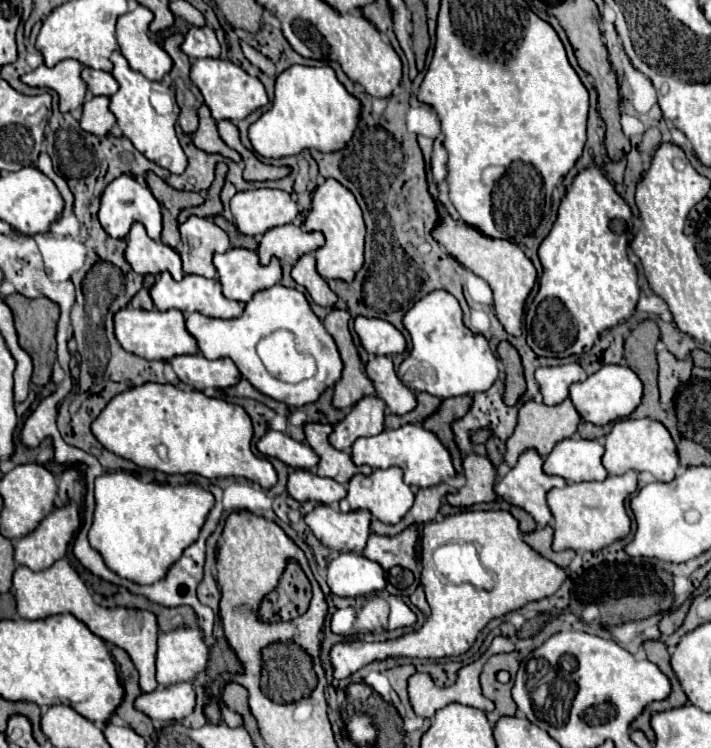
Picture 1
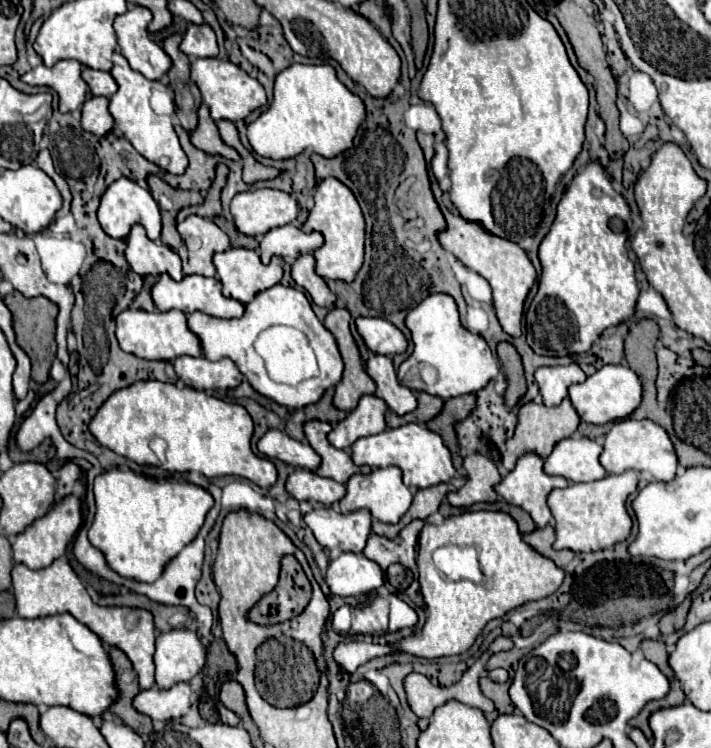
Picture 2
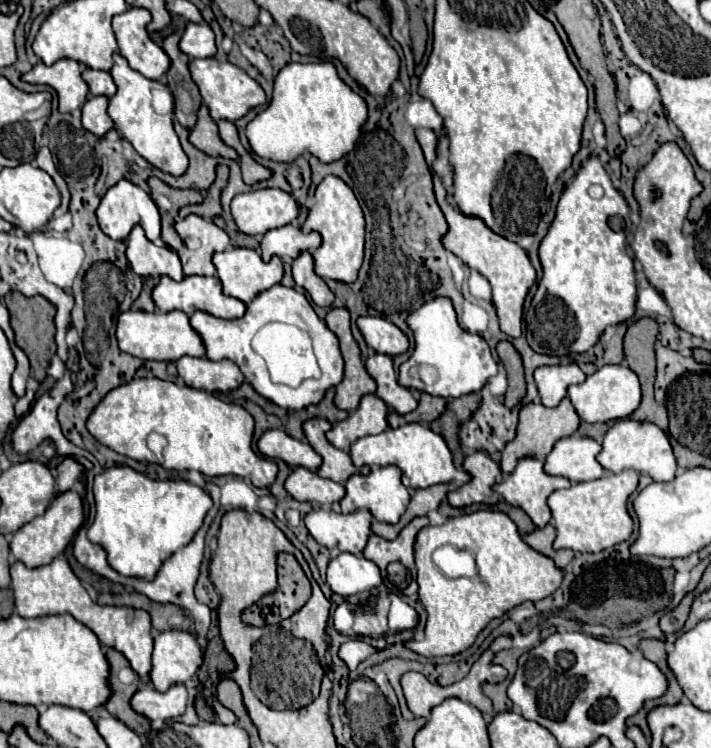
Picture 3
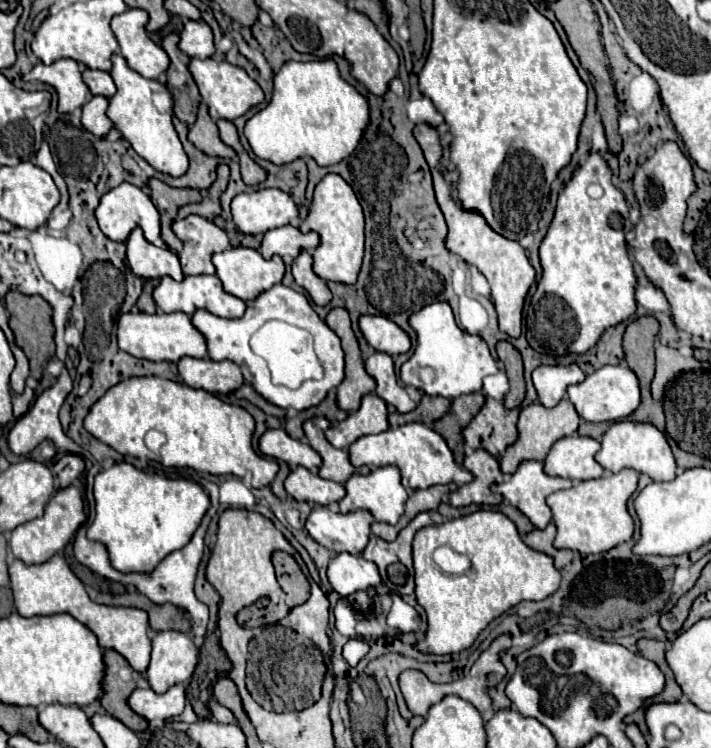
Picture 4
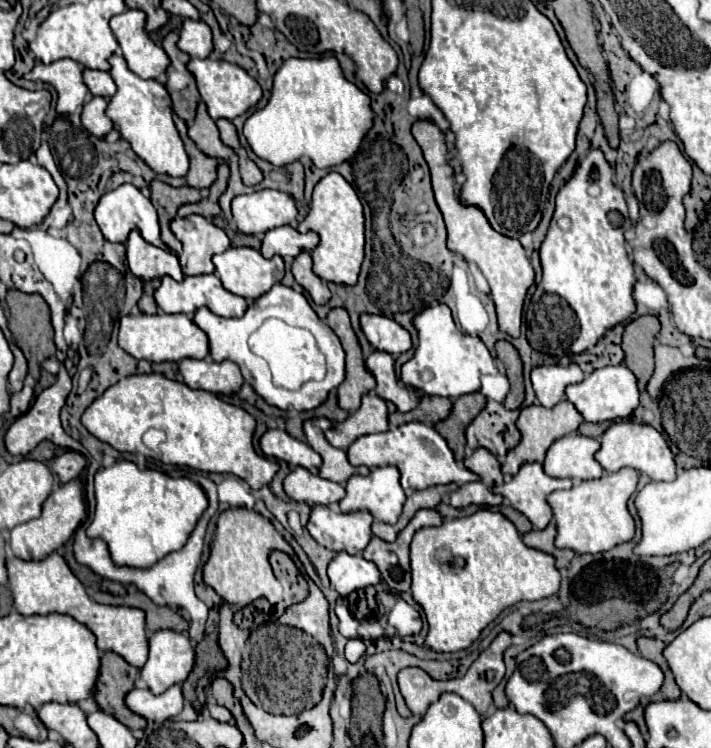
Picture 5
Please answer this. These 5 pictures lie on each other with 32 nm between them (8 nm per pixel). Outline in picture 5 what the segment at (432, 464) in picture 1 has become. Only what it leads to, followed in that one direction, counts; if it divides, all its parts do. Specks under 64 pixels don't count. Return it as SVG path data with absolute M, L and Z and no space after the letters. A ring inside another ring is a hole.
M408 422L394 430L386 430L380 434L366 434L354 440L348 448L348 460L352 466L396 466L400 470L400 484L404 490L426 490L436 484L466 484L478 480L478 476L458 464L454 460L452 450L448 448L446 440L434 426L426 426L424 422ZM408 454L408 456L404 456Z

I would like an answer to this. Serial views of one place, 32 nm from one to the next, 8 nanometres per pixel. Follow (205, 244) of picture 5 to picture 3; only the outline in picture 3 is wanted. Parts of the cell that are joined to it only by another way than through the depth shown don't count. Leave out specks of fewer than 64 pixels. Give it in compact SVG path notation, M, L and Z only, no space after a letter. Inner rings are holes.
M194 214L176 222L174 228L184 242L184 248L180 252L184 274L214 276L216 268L212 264L212 254L222 252L230 246L228 234L212 220Z

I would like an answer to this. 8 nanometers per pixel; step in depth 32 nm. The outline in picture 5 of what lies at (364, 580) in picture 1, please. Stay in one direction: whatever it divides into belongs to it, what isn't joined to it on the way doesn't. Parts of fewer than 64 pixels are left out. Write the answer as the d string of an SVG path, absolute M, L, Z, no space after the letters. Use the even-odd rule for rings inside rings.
M338 552L336 558L328 564L328 578L338 594L348 596L354 590L376 586L380 582L380 570L374 562L368 562L362 556Z

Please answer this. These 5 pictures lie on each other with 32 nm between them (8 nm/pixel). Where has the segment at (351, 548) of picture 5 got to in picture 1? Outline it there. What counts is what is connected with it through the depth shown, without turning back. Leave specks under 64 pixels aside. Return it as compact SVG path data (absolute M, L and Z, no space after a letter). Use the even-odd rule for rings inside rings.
M316 506L310 514L304 516L306 524L314 532L314 536L328 548L336 548L340 552L360 554L370 536L370 512L336 512L330 506Z

